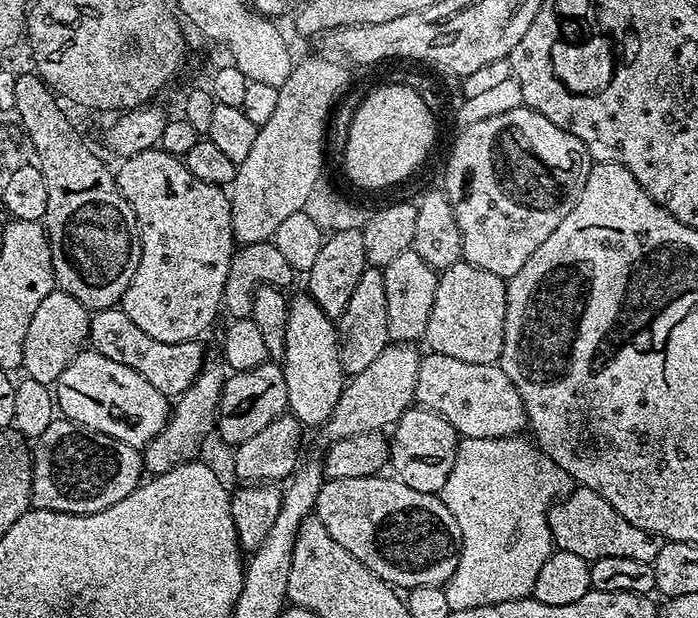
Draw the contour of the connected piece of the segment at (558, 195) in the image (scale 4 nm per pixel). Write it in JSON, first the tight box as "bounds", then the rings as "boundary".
{"bounds":[442,106,590,278],"boundary":[[[527,106],[475,122],[460,133],[448,156],[442,188],[448,194],[460,226],[463,259],[490,270],[495,276],[511,278],[526,266],[530,254],[558,230],[558,222],[562,222],[578,202],[590,167],[588,148],[568,129]]]}

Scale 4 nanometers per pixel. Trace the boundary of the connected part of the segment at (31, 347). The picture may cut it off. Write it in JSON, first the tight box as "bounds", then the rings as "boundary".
{"bounds":[23,290,90,386],"boundary":[[[63,290],[45,291],[24,343],[23,371],[27,377],[36,379],[47,386],[55,385],[56,379],[74,362],[74,358],[85,347],[90,336],[90,312],[79,298]]]}

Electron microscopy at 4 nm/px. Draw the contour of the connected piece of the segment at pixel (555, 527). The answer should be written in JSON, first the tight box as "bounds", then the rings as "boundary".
{"bounds":[549,487,662,560],"boundary":[[[577,487],[569,491],[549,513],[549,524],[552,527],[552,538],[557,549],[574,552],[585,558],[598,556],[626,556],[639,560],[656,559],[662,543],[655,532],[634,526],[606,500],[604,495],[593,488]]]}

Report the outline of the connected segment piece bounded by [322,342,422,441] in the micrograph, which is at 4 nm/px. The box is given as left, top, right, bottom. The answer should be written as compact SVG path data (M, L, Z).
M389 342L382 350L382 354L378 354L378 358L374 358L374 362L370 362L370 366L366 366L366 370L362 370L362 374L351 377L345 383L342 394L338 398L338 406L334 406L330 418L322 425L322 432L328 435L329 441L350 438L354 434L363 432L387 429L387 424L388 427L395 425L396 421L400 419L400 415L408 408L413 407L418 382L418 366L422 355L421 349L418 350L415 347L417 345L412 342Z

